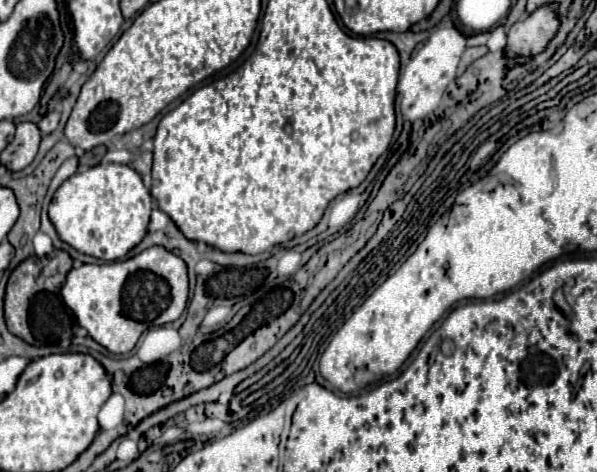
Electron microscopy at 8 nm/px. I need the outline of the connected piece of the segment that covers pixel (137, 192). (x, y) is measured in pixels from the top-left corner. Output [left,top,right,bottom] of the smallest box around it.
[49,163,153,261]

